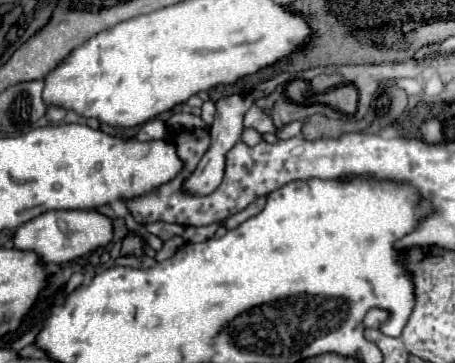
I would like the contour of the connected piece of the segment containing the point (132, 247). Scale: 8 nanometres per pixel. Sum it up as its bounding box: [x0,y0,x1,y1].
[122,234,142,256]

